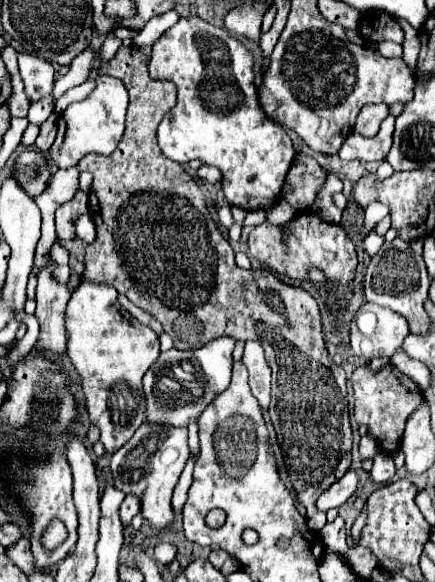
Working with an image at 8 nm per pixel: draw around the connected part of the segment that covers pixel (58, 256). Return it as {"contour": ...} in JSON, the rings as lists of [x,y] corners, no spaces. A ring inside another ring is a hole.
{"contour":[[[58,243],[52,247],[50,256],[57,265],[68,265],[69,263],[69,251]]]}

